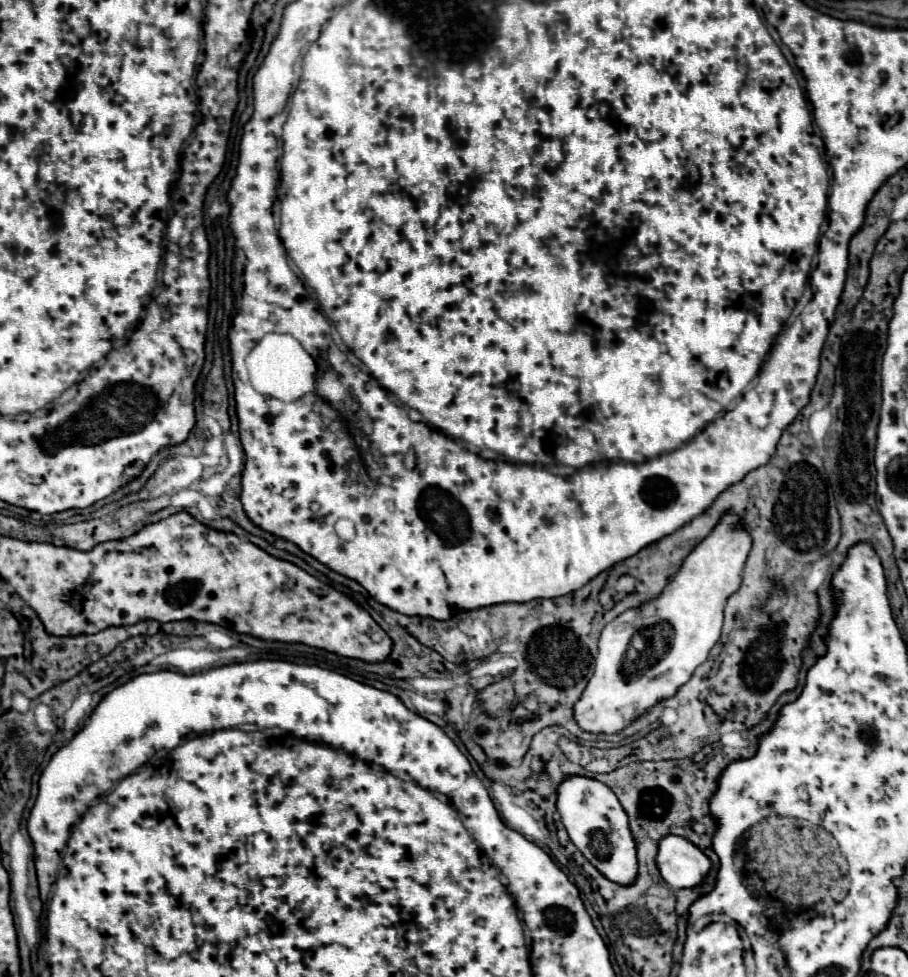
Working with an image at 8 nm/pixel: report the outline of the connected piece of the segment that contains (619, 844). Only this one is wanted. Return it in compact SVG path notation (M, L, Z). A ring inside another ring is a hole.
M574 775L560 783L556 807L562 815L562 823L572 843L604 877L618 885L632 885L632 881L636 881L638 875L636 843L630 833L628 817L612 789L608 789L604 783L596 779Z

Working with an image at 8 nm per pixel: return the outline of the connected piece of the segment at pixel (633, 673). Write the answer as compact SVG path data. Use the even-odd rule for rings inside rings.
M724 515L716 529L696 545L696 549L684 559L682 569L664 587L660 597L640 605L638 609L628 609L614 621L610 621L598 641L598 657L594 675L590 677L580 701L574 705L574 717L580 729L588 733L620 733L634 719L642 717L658 701L676 695L676 691L692 677L696 667L706 661L710 649L716 645L722 629L722 611L732 593L738 591L742 583L742 569L750 551L752 539L742 529L738 517Z

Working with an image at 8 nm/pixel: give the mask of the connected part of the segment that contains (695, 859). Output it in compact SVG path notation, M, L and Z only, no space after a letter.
M668 835L660 841L656 863L664 881L674 889L700 885L712 869L712 861L704 851L676 835Z

